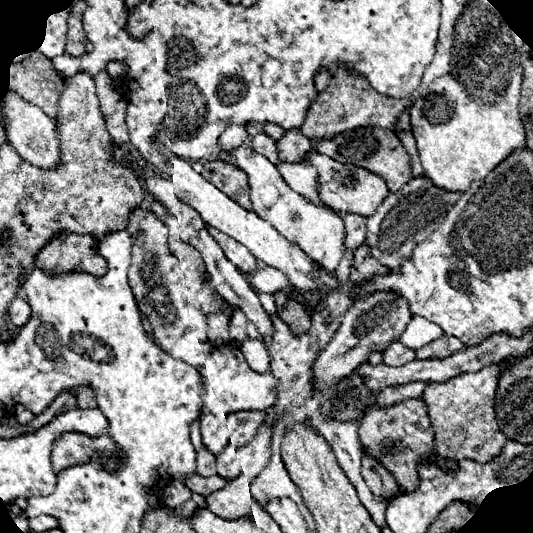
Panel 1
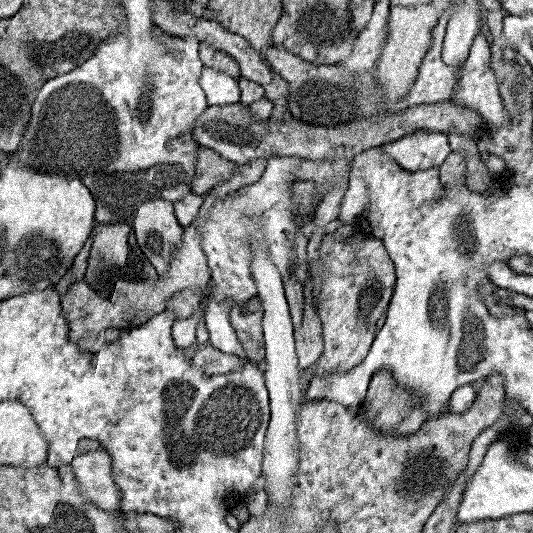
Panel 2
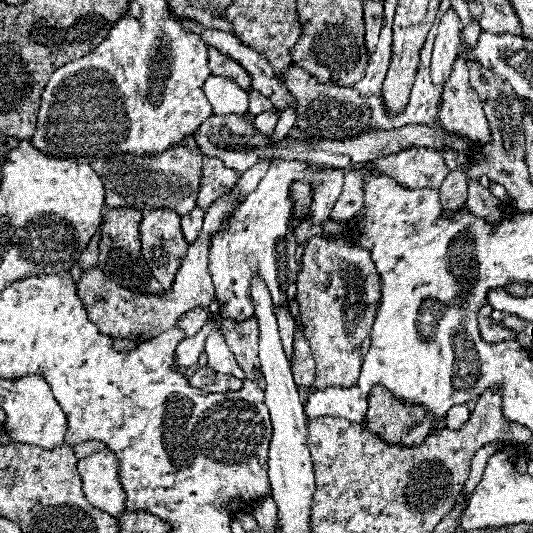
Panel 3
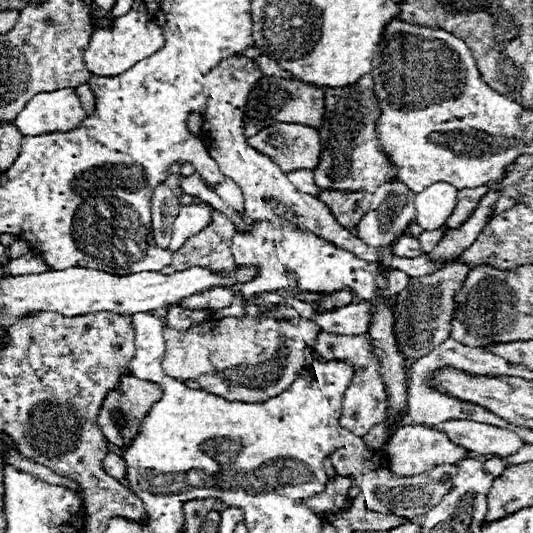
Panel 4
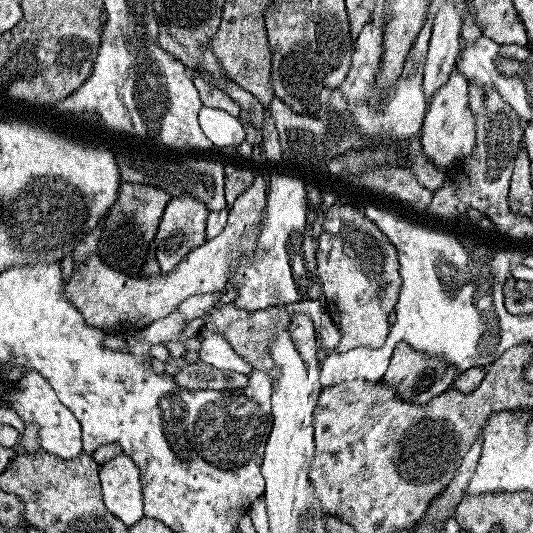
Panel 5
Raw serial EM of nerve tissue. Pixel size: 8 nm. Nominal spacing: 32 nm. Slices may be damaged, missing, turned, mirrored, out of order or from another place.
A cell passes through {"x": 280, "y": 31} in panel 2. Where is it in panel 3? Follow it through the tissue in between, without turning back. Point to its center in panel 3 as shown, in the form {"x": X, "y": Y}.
{"x": 334, "y": 45}

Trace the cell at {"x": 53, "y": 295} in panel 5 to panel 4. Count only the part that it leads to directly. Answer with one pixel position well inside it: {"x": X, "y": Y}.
{"x": 82, "y": 198}

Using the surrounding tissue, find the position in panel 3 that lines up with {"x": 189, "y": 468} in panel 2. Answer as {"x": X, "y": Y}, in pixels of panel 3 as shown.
{"x": 189, "y": 471}

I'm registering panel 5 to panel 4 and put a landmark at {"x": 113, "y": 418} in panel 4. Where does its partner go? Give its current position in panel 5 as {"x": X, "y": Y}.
{"x": 424, "y": 389}

